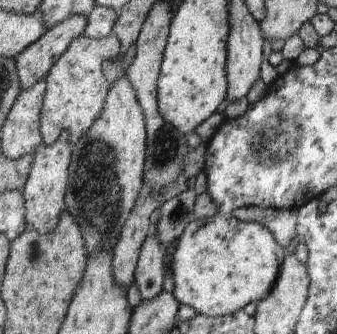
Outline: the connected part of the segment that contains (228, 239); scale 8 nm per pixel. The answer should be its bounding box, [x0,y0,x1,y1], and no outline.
[173,212,284,316]

